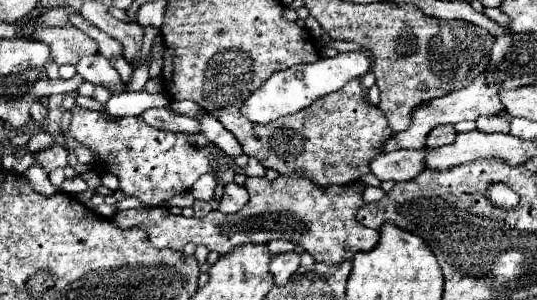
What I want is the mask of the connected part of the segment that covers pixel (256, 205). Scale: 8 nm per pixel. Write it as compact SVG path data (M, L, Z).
M279 176L275 182L267 178L247 178L245 188L249 190L249 202L237 214L221 214L219 210L209 212L205 218L185 218L175 216L165 208L139 208L121 210L113 216L113 224L121 228L147 226L149 240L157 248L183 250L187 242L205 244L209 250L227 254L237 246L245 244L265 244L269 240L289 240L299 244L309 252L315 262L341 264L353 260L357 252L369 252L379 242L379 230L365 228L357 222L355 214L363 202L363 182L353 182L345 186L329 186L321 190L313 182L301 176Z

